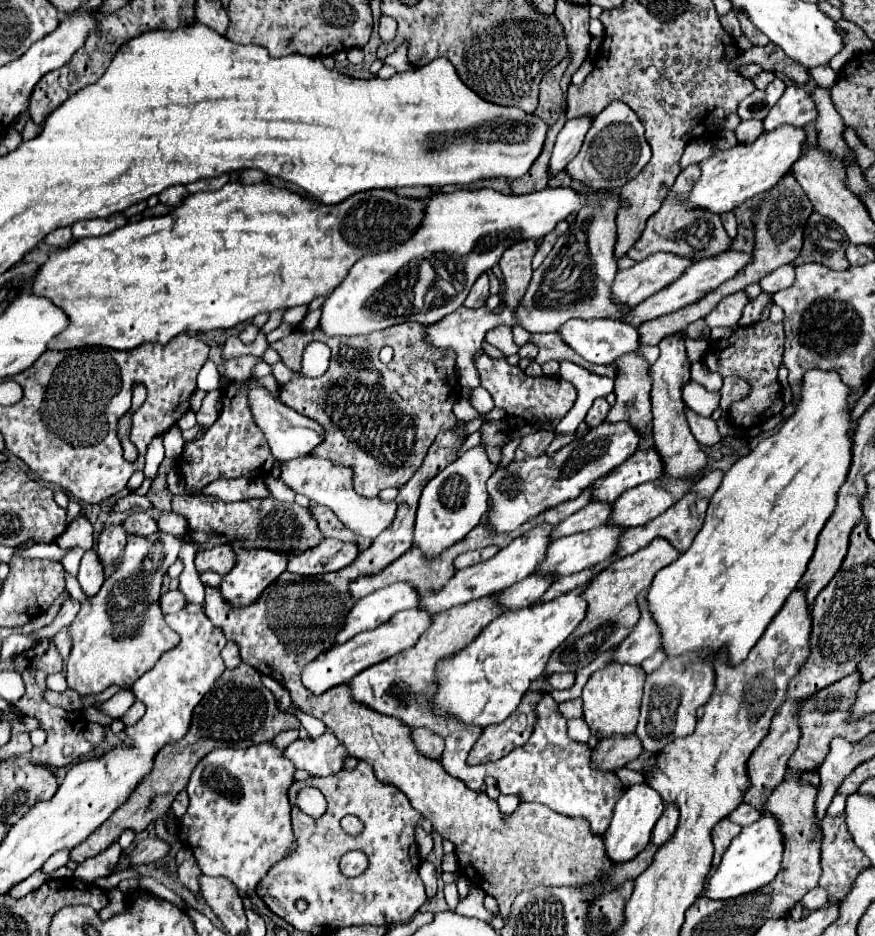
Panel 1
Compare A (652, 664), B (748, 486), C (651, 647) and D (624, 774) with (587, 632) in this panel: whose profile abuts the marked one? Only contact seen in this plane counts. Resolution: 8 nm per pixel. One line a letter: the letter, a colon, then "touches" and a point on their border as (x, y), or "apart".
A: apart
B: touches (660, 569)
C: touches (639, 616)
D: apart

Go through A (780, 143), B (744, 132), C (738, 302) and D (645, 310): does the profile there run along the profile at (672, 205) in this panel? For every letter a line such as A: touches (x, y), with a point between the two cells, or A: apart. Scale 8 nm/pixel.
A: touches (690, 192)
B: apart
C: apart
D: touches (713, 256)

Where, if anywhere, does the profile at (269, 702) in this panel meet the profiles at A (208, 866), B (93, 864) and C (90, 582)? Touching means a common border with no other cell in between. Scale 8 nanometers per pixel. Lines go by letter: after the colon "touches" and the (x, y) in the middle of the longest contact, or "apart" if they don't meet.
A: touches (222, 748)
B: touches (99, 853)
C: apart

